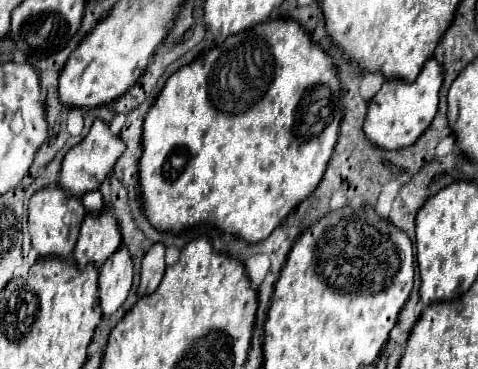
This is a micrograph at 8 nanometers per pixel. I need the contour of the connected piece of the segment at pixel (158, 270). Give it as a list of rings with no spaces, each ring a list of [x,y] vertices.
[[[154,244],[142,258],[142,272],[140,272],[140,286],[138,286],[140,298],[146,294],[152,294],[158,288],[166,270],[164,250],[166,250],[164,244]]]

